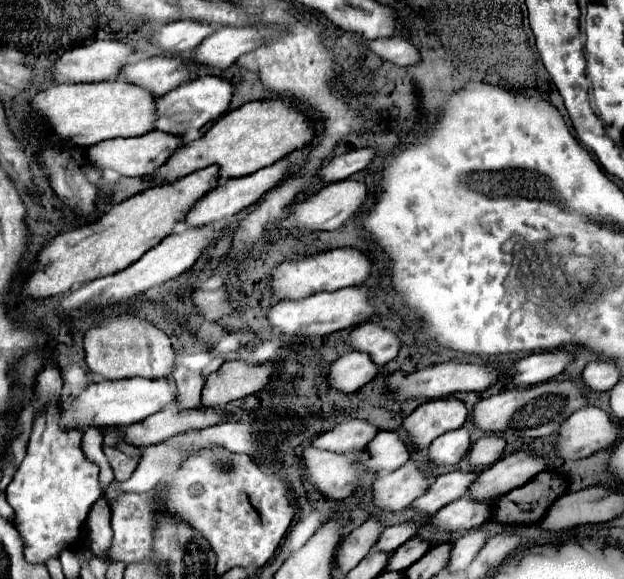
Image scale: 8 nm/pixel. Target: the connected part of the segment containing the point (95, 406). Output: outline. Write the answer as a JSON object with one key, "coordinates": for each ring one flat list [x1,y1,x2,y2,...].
{"coordinates":[[130,377,118,381,102,381,90,383,78,399,60,397,62,405,62,427,72,429,74,425,90,425,90,427,112,427,112,425,132,425,148,415,162,411,166,405,174,405,176,401,176,385,168,377,164,379,144,379]]}

